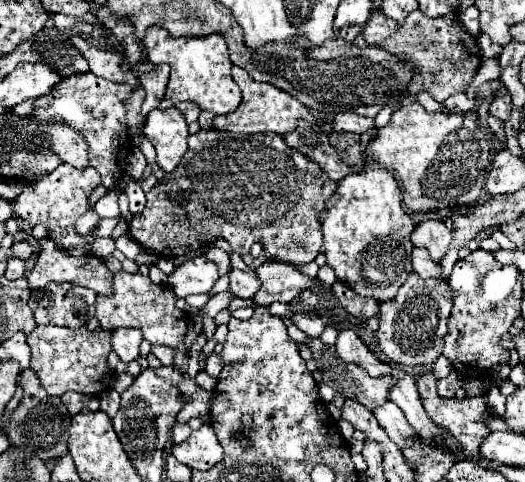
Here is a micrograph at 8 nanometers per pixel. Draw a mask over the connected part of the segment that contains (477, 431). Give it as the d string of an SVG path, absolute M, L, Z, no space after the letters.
M432 373L428 375L422 375L422 377L416 377L416 385L418 385L418 391L420 391L420 397L422 397L422 403L424 403L424 409L426 413L430 415L430 419L434 423L438 423L444 431L450 431L450 435L454 435L462 447L462 453L466 457L474 457L474 455L480 455L480 443L482 439L490 433L490 429L482 423L482 415L488 413L488 405L486 405L486 395L480 395L480 397L464 397L462 401L458 399L442 399L438 397L436 393L436 379Z

